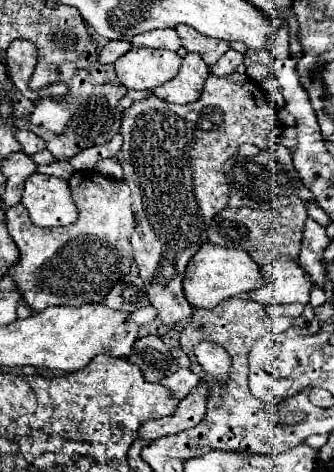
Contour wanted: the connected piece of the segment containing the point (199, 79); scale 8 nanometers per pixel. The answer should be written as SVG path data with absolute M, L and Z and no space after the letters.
M188 52L184 56L178 76L168 80L166 84L158 86L154 90L154 96L158 96L160 100L166 100L166 102L172 102L172 104L194 102L200 98L206 78L208 78L206 62L198 54Z

